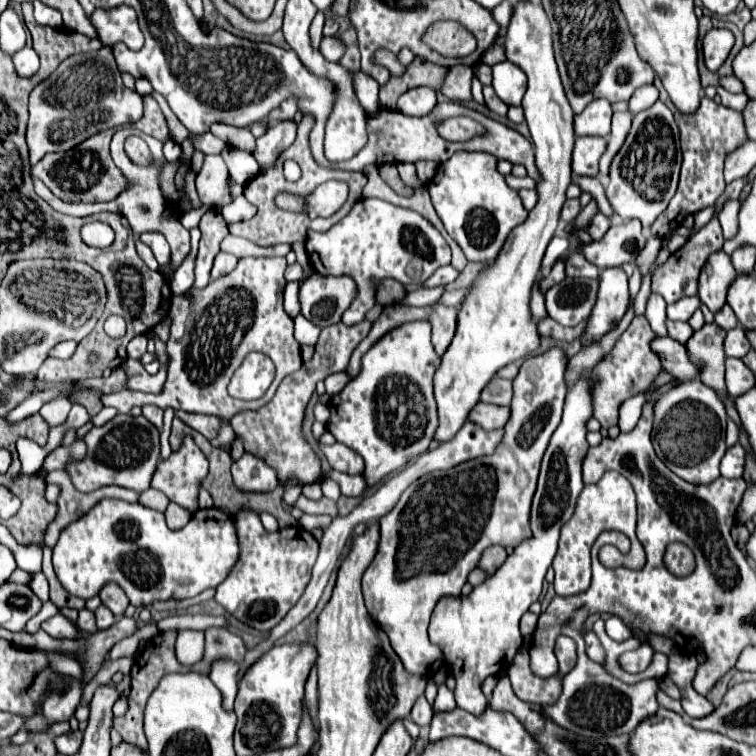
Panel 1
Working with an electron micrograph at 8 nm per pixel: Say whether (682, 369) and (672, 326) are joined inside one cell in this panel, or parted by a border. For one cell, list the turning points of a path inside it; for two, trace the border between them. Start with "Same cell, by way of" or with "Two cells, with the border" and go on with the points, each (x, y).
Two cells, with the border (668, 336), (670, 338), (675, 339), (675, 341), (678, 341), (679, 343), (685, 344)

